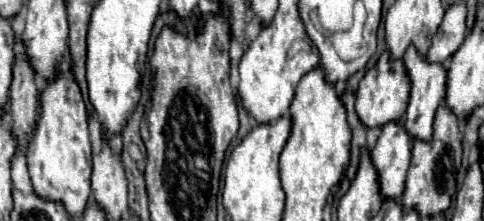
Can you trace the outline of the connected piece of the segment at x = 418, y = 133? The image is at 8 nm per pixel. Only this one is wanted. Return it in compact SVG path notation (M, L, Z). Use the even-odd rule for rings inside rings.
M410 46L402 58L406 74L410 78L410 100L408 100L408 110L406 110L406 122L404 128L414 140L430 142L432 140L432 124L434 124L434 114L438 106L444 100L446 92L446 70L442 64L426 64L422 56L418 56L416 48Z

